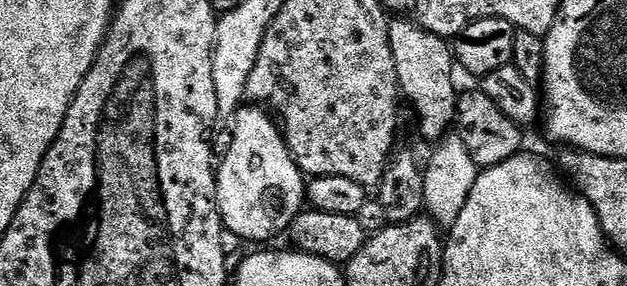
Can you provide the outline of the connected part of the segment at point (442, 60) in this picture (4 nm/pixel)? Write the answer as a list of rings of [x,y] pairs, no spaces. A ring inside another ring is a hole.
[[[395,17],[390,20],[389,45],[393,49],[393,65],[397,65],[397,81],[404,100],[411,102],[419,118],[419,131],[431,142],[438,144],[448,138],[455,127],[455,110],[460,92],[455,91],[455,79],[451,74],[457,71],[452,48],[448,40],[418,27],[412,19]]]

